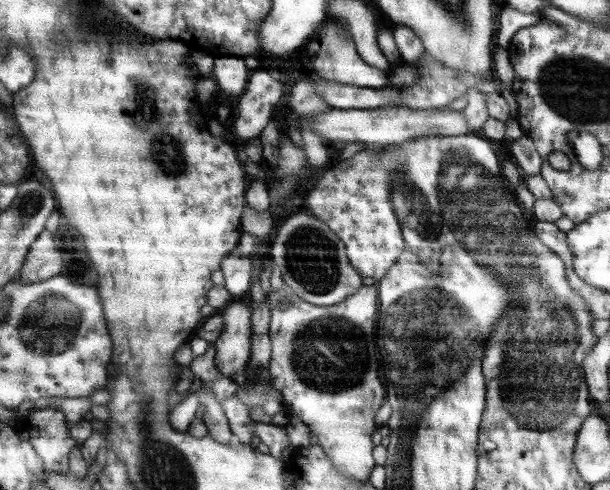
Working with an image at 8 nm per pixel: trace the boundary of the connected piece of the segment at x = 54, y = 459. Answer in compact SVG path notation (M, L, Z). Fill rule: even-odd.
M47 407L32 410L22 419L20 427L29 433L29 441L40 454L47 472L69 474L69 453L73 447L80 447L69 434L67 418L61 410Z

